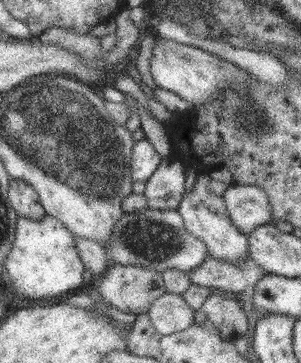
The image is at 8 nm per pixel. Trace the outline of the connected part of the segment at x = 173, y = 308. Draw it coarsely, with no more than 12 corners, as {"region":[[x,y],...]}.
{"region":[[181,294],[159,296],[147,313],[165,336],[195,324]]}

